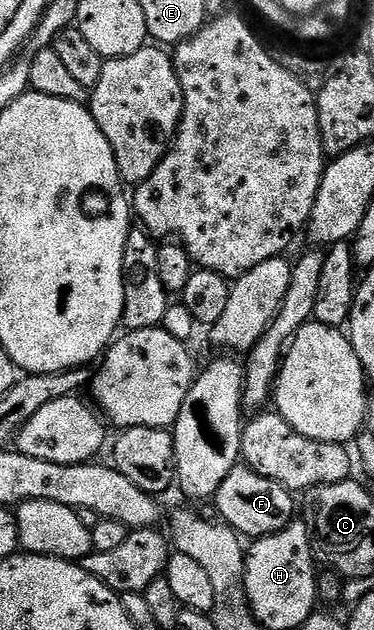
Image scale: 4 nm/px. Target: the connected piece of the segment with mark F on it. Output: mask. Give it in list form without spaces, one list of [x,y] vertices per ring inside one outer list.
[[[245,464],[235,466],[232,473],[224,480],[224,484],[220,484],[216,495],[217,502],[217,517],[250,540],[280,532],[296,518],[295,495],[280,484],[276,484],[276,480],[268,480],[252,472]]]

